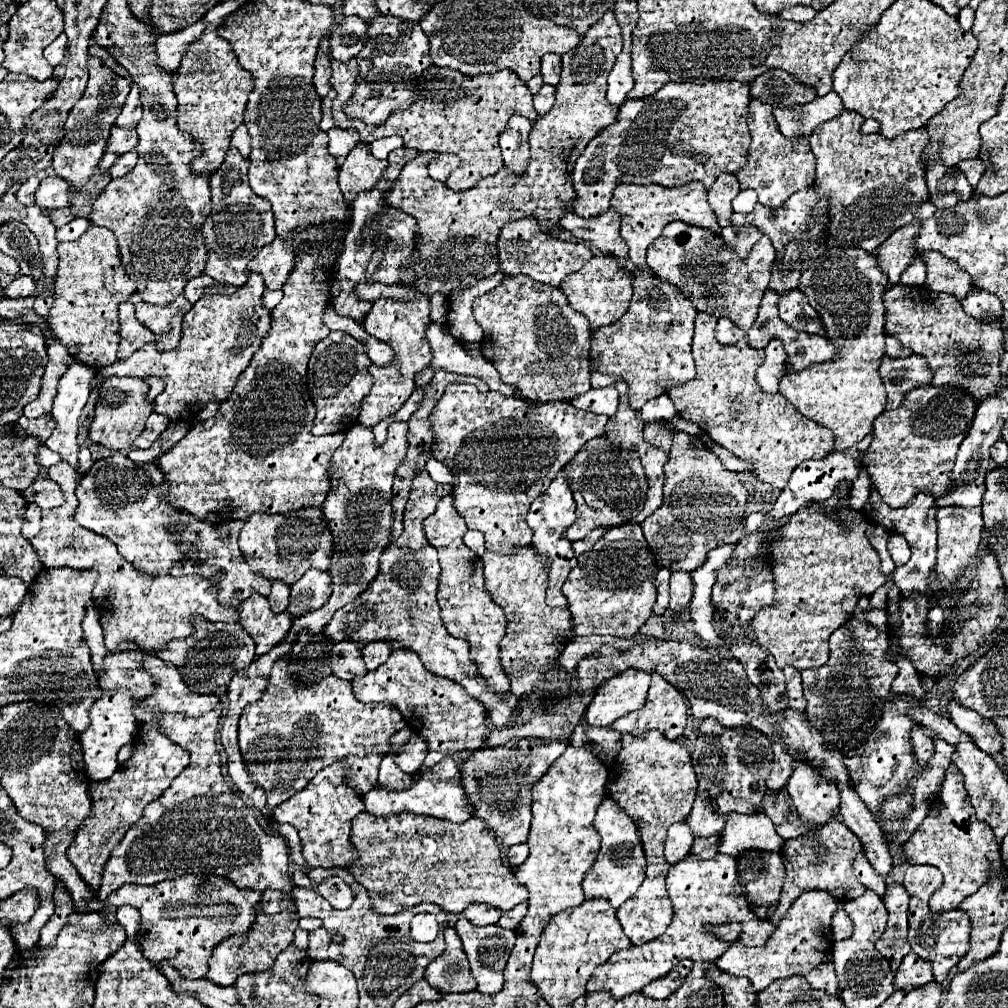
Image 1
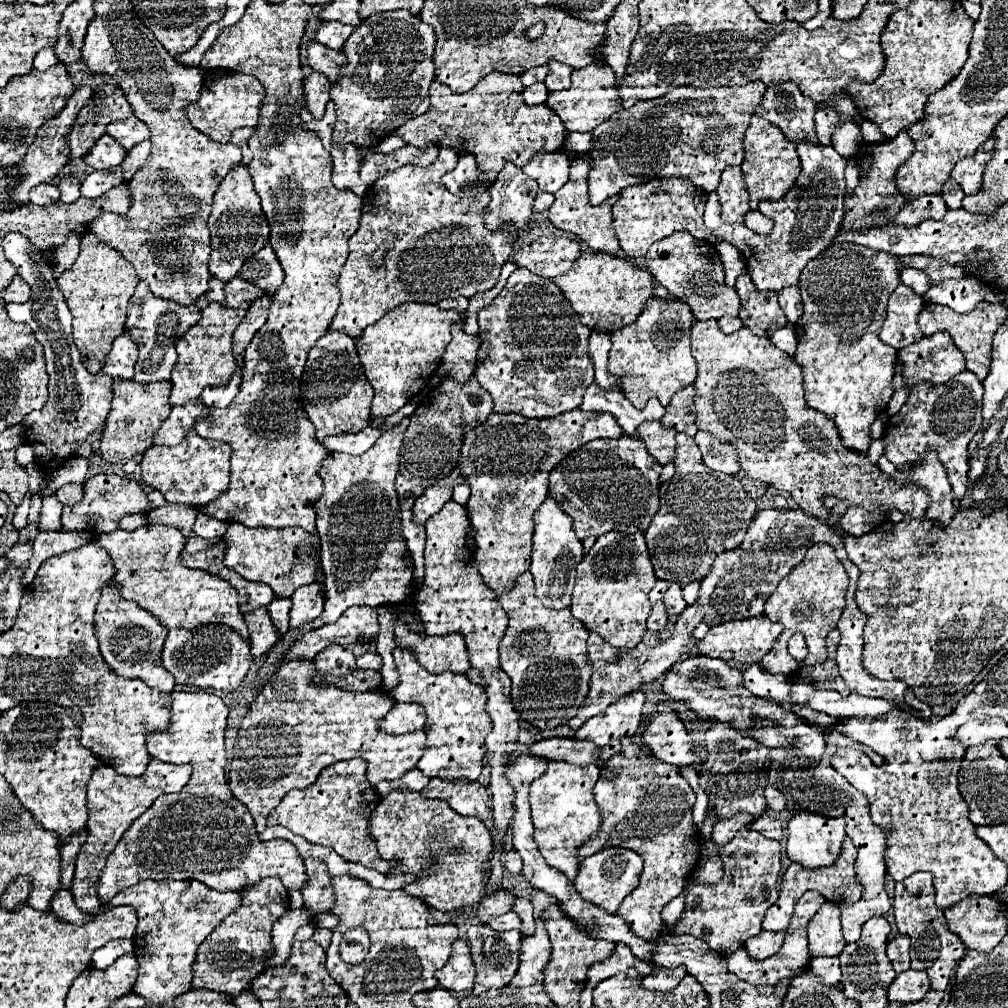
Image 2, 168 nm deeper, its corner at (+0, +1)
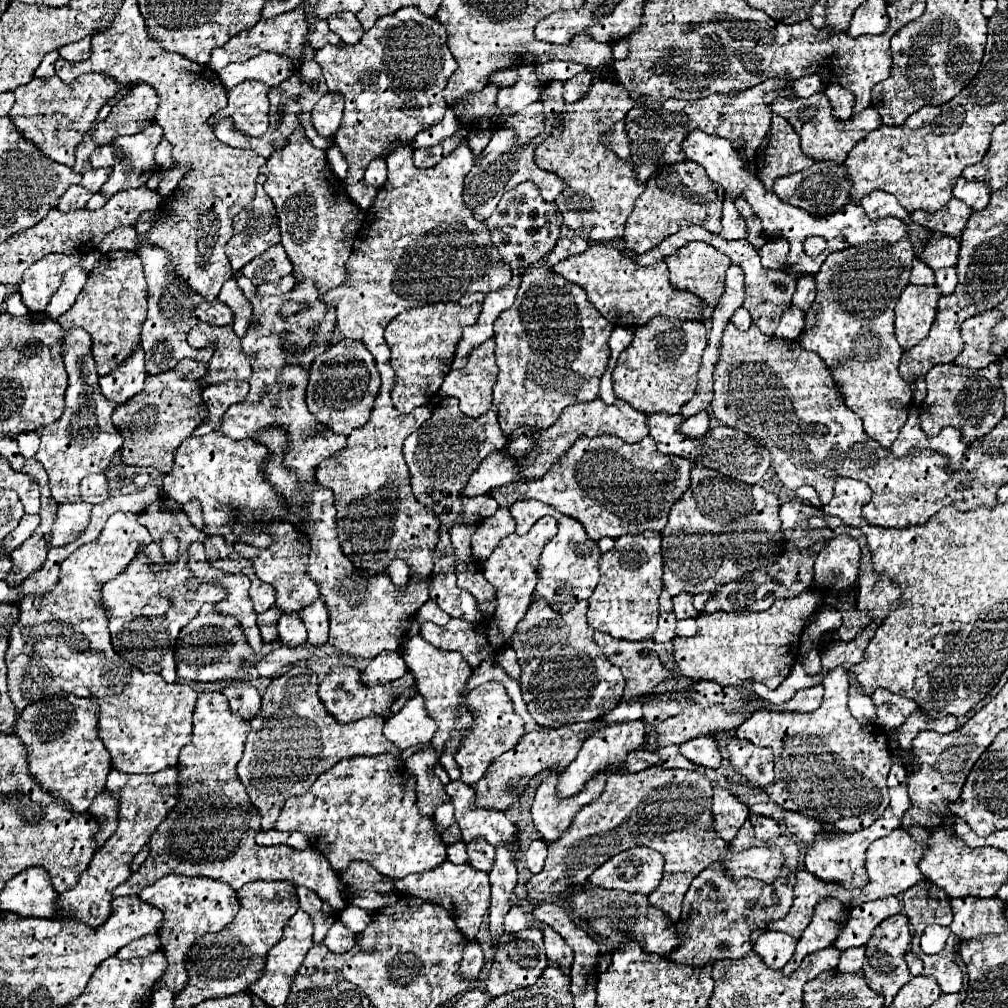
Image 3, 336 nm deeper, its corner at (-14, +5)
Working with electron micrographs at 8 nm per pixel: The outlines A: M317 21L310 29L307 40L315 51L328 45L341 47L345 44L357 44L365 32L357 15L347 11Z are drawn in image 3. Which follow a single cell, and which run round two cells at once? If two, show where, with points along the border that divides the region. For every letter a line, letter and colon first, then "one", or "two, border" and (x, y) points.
A: two, border (327, 19), (329, 28), (344, 44)

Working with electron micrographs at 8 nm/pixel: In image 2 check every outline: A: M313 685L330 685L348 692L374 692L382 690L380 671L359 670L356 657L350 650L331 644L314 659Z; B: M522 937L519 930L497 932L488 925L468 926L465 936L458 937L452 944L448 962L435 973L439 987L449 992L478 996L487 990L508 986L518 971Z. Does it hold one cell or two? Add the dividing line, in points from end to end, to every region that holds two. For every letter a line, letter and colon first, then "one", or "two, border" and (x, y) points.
A: one
B: two, border (463, 937), (468, 944), (470, 957), (475, 969), (472, 986), (473, 992)

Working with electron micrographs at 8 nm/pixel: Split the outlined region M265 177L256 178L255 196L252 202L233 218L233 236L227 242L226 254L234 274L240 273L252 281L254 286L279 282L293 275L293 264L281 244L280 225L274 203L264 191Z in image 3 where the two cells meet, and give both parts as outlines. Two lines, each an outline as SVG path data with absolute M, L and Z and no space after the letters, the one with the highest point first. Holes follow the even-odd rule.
M259 173L256 178L254 199L233 218L233 236L227 242L226 254L236 275L248 265L248 262L254 261L254 258L269 250L270 246L281 243L279 219L274 203L264 191L264 182L265 177Z
M278 243L254 258L254 261L248 262L240 274L250 279L257 287L266 283L279 282L284 277L293 275L293 271L293 264L288 259L284 247Z

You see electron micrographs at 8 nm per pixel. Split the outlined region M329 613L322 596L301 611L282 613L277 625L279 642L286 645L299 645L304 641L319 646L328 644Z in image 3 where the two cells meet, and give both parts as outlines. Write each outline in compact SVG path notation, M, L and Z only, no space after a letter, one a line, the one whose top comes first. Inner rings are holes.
M322 596L302 607L300 615L307 629L307 641L313 645L328 644L330 609Z
M300 611L282 613L278 619L279 642L286 645L299 645L307 641L307 629L302 622Z

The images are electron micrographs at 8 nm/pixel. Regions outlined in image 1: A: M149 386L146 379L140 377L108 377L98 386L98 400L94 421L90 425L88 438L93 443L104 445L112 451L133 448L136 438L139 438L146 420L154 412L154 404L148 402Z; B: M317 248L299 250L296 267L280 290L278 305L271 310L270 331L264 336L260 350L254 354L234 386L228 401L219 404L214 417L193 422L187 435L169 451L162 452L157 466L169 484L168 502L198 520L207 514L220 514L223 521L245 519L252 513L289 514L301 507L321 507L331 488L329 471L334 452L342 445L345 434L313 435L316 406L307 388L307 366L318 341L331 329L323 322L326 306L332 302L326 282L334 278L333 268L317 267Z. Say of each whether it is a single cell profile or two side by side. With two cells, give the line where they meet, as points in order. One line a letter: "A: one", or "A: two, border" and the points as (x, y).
A: one
B: one

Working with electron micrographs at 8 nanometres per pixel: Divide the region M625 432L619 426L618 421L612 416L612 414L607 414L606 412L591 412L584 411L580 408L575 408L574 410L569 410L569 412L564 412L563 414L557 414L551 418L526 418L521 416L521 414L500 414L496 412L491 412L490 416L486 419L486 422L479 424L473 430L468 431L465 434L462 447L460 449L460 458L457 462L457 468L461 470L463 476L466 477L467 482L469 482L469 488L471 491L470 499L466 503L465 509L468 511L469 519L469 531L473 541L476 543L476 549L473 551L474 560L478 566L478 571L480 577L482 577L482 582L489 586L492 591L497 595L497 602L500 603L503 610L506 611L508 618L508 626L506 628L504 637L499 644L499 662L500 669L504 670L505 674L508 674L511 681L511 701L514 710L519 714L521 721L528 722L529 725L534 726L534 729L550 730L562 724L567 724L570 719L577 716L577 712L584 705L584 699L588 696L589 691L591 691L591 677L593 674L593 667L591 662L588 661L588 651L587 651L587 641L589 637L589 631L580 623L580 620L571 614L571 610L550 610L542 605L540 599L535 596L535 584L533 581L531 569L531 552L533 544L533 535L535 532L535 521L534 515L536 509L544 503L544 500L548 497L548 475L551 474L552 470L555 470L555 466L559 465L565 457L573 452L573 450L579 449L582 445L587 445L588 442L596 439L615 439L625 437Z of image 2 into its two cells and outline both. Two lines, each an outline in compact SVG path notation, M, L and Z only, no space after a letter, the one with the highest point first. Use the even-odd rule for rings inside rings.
M580 408L557 414L551 418L526 418L521 414L500 414L491 412L486 422L479 424L465 434L457 468L469 482L470 499L465 509L468 511L469 531L476 549L474 560L478 566L482 582L496 595L513 590L516 580L531 569L531 552L535 532L534 515L536 509L548 497L548 475L565 457L582 445L596 439L625 437L618 421L606 412L584 411Z
M532 573L516 580L513 590L497 595L506 611L508 626L499 644L500 669L511 681L511 701L521 721L534 729L550 730L577 716L591 691L593 667L588 661L589 631L571 610L550 610L535 596Z

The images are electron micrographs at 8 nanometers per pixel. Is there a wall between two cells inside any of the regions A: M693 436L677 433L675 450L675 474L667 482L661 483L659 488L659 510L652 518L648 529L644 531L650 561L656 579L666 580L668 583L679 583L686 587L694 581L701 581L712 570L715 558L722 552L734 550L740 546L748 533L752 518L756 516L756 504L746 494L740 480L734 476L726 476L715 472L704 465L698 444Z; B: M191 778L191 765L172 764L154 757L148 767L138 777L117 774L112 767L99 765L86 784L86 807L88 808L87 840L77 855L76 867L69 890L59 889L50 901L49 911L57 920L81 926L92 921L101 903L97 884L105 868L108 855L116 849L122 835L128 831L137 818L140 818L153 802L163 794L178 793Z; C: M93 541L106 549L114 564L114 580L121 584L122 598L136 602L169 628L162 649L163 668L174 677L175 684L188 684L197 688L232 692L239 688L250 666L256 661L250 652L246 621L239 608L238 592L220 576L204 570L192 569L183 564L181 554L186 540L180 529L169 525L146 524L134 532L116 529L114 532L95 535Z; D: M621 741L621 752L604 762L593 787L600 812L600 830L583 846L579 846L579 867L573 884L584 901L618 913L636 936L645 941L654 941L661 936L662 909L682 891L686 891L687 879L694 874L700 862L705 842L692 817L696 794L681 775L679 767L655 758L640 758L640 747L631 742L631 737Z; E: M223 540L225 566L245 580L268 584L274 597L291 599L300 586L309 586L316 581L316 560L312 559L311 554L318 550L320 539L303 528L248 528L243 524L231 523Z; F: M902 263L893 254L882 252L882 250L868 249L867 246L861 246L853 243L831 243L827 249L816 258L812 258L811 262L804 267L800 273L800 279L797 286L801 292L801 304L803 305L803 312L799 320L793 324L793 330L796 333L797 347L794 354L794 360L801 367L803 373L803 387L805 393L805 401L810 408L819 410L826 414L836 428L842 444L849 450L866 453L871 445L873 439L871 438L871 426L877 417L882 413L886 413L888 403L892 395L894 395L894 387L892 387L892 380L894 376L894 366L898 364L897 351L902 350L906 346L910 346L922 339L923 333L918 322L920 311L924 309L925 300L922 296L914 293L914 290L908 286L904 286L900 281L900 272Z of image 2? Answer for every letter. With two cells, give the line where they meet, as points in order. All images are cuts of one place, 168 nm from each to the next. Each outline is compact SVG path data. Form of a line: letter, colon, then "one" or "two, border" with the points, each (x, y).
A: one
B: two, border (69, 890), (73, 902), (86, 913), (93, 914)
C: two, border (169, 629), (174, 627), (191, 629), (207, 623), (223, 623), (229, 625), (248, 641)
D: two, border (579, 863), (606, 847), (631, 849), (640, 856), (640, 881), (618, 906), (617, 912)
E: one
F: two, border (900, 282), (889, 294), (884, 318), (877, 334), (882, 341), (897, 350)

